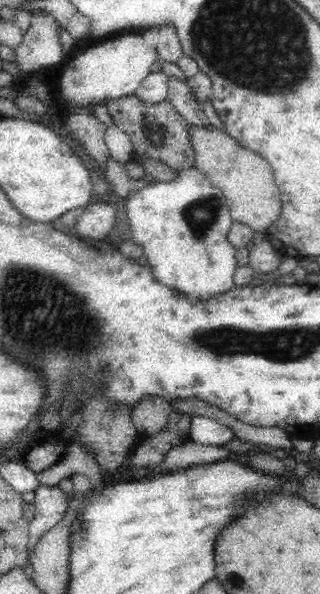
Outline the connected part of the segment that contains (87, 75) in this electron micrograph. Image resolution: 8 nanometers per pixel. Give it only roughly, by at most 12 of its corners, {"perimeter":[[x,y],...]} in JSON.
{"perimeter":[[143,35],[87,46],[54,84],[68,107],[103,105],[153,73]]}

